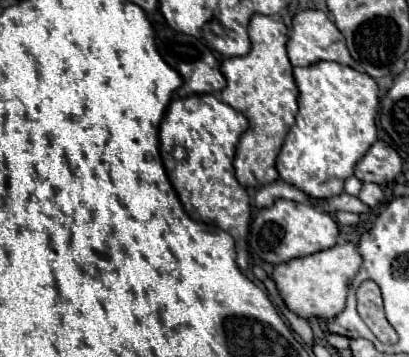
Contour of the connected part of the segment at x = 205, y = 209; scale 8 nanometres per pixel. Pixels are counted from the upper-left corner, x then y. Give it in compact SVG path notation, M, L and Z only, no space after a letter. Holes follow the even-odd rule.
M192 94L186 98L176 98L162 124L160 124L160 156L166 174L184 204L186 214L192 220L216 226L228 232L236 242L236 262L242 270L248 268L248 226L250 226L250 196L244 186L238 184L234 176L234 150L240 136L248 130L248 120L218 100L212 94ZM184 146L186 158L174 160L172 148Z

